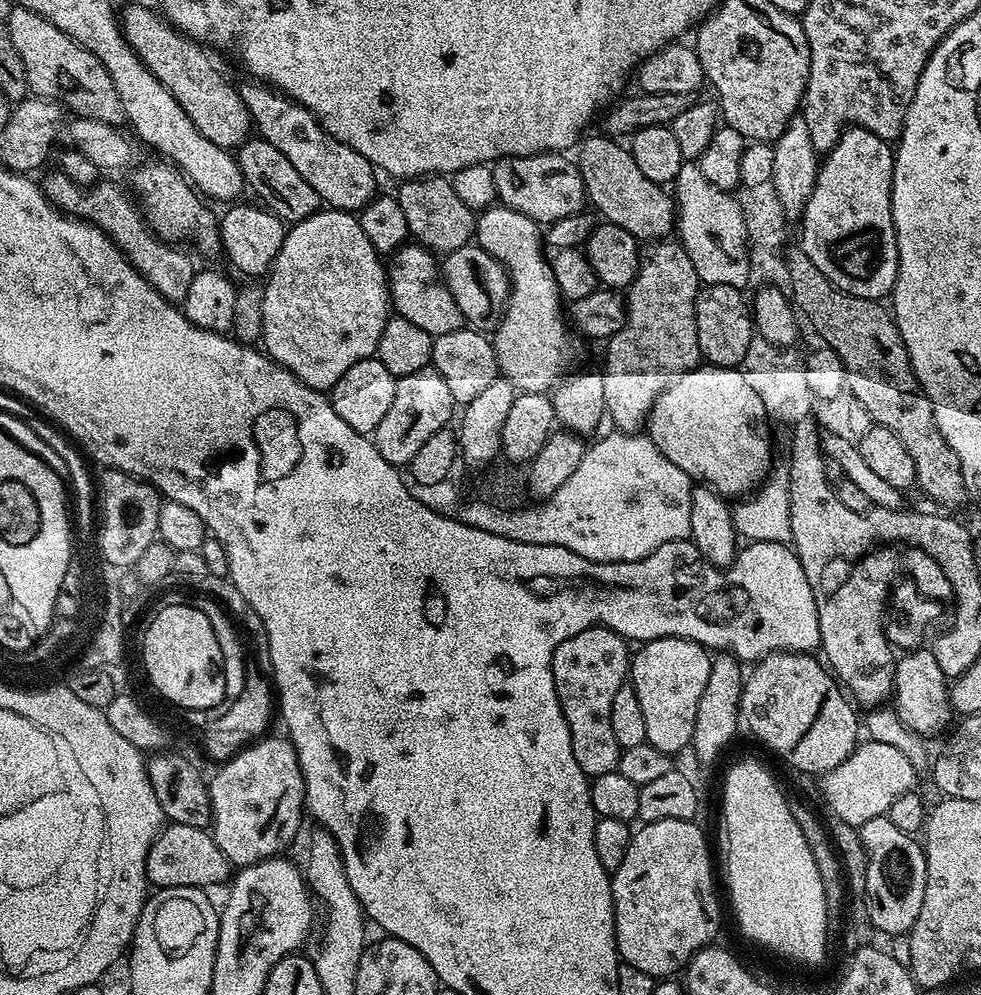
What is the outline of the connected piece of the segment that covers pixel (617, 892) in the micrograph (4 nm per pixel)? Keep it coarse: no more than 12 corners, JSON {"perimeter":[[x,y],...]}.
{"perimeter":[[690,820],[641,823],[610,876],[616,951],[675,977],[720,932]]}

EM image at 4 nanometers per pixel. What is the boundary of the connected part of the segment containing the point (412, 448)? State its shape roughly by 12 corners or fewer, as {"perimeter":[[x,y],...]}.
{"perimeter":[[431,367],[399,377],[370,439],[406,466],[449,427],[454,405]]}

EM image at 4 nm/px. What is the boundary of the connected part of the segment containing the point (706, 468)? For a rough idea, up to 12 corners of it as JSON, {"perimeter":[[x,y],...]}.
{"perimeter":[[697,366],[646,435],[719,496],[770,475],[768,408],[740,368]]}

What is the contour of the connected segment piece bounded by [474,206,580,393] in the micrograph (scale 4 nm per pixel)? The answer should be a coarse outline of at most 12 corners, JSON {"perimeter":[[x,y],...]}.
{"perimeter":[[503,206],[474,240],[507,270],[500,376],[547,393],[580,348],[541,225]]}

